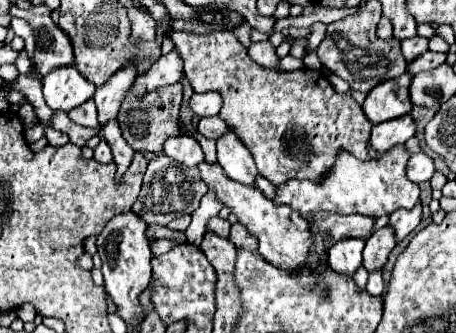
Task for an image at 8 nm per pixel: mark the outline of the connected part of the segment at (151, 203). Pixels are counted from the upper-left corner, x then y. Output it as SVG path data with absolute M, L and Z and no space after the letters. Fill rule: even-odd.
M160 155L148 163L148 169L146 169L144 181L142 181L142 191L136 199L136 203L140 203L140 205L144 203L146 215L150 217L150 221L146 219L148 225L152 225L152 223L166 225L182 213L186 213L186 215L194 213L194 209L198 207L198 203L206 195L206 191L208 191L208 187L200 177L198 167L186 167L166 155Z

